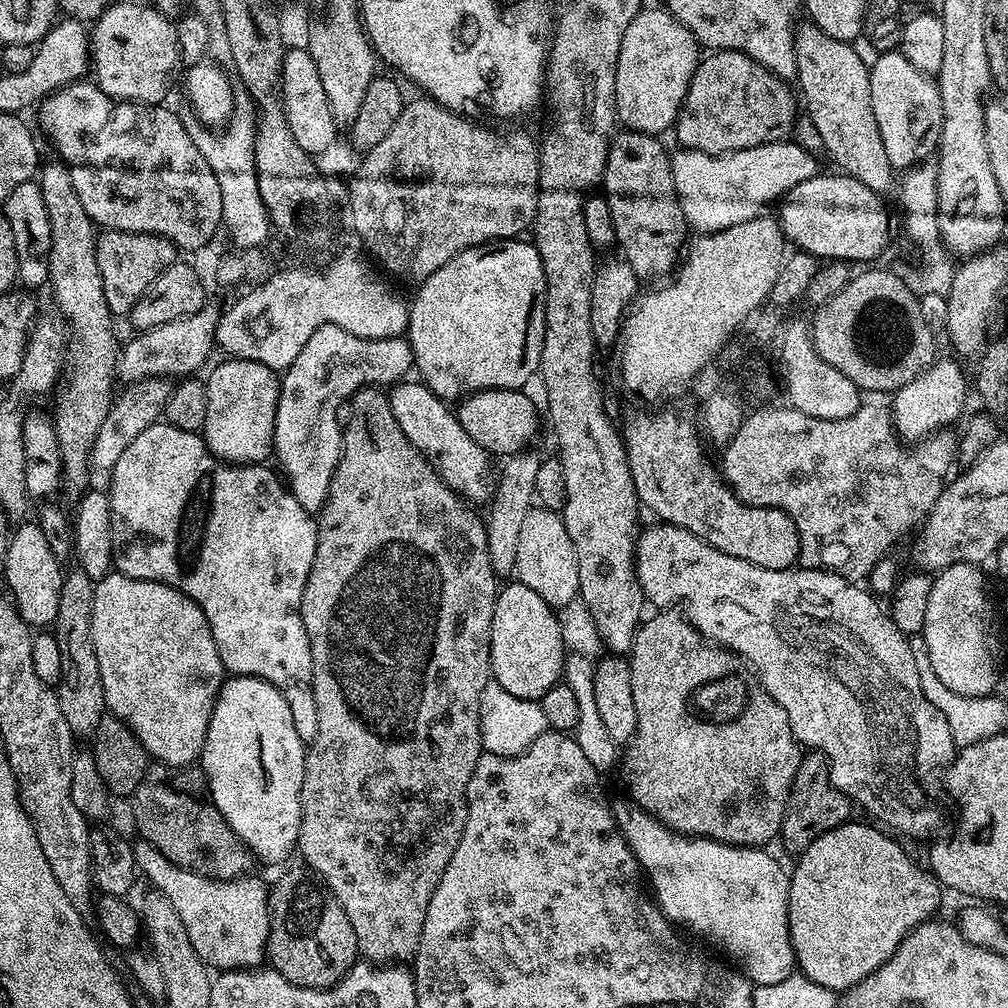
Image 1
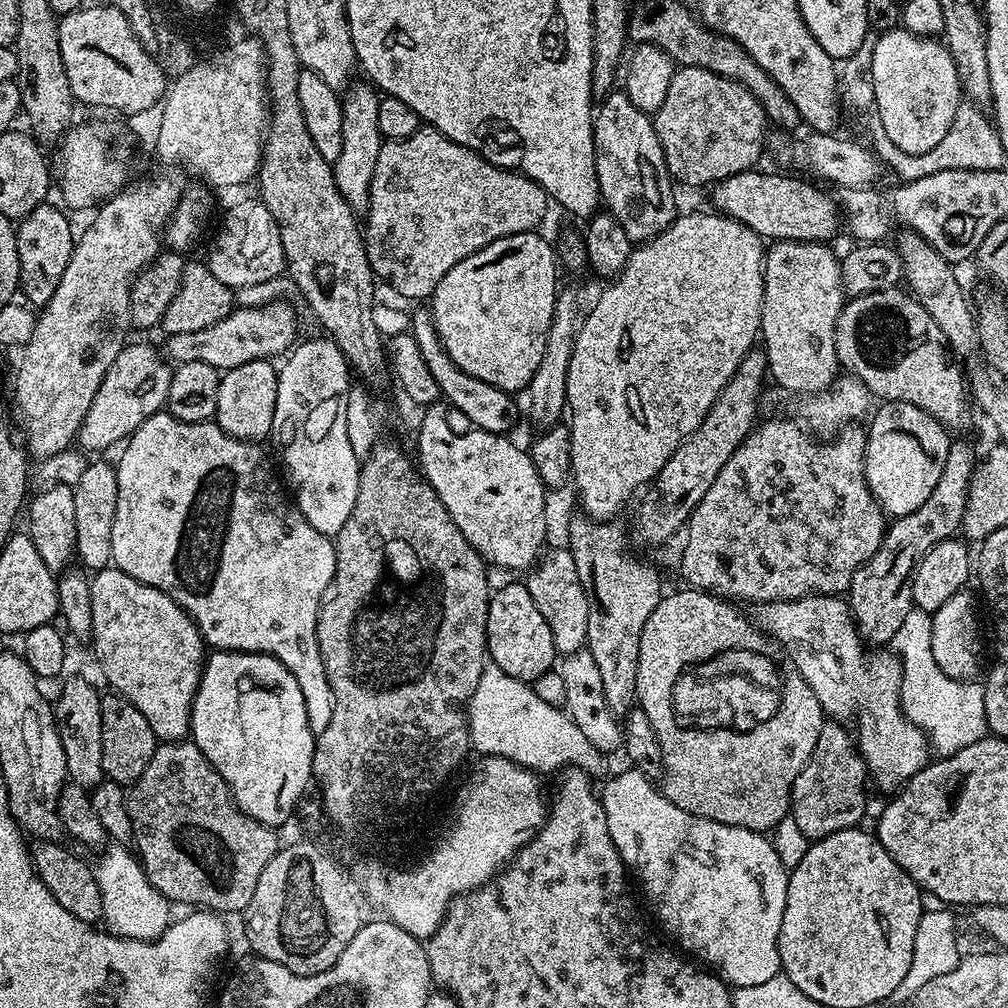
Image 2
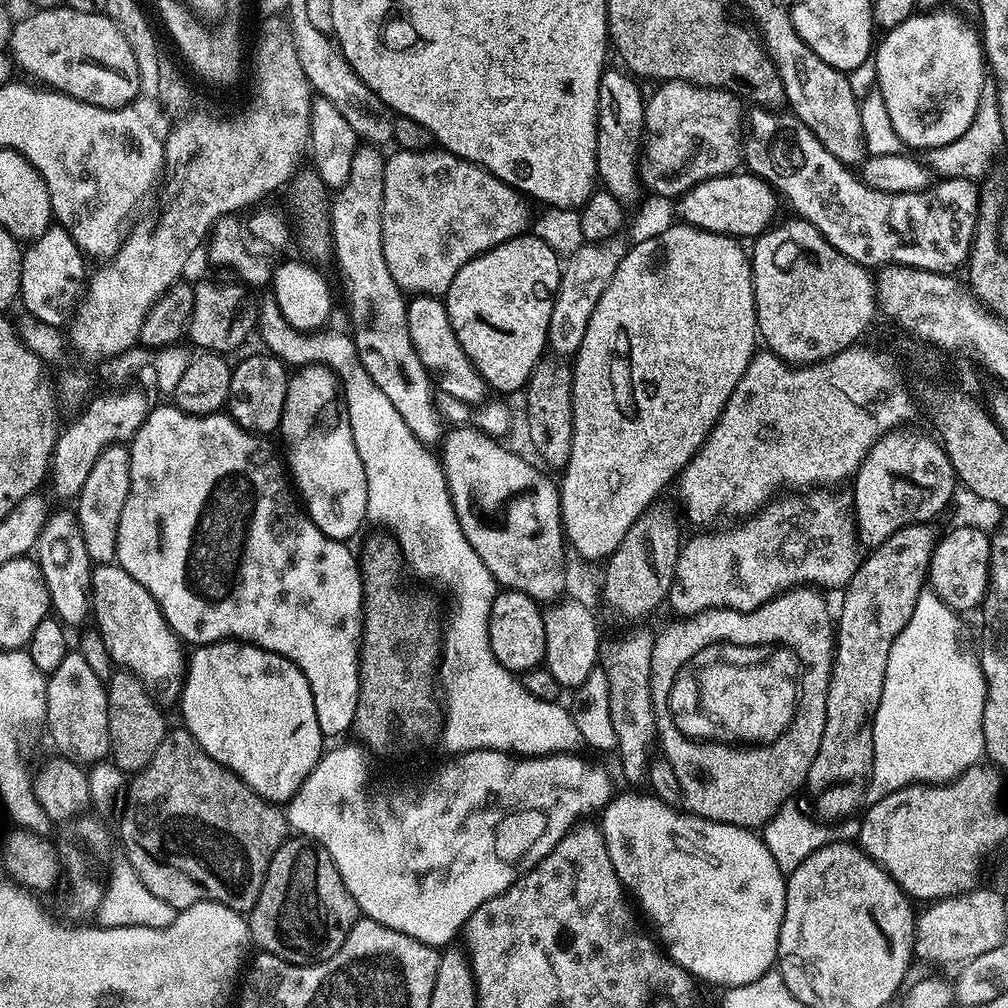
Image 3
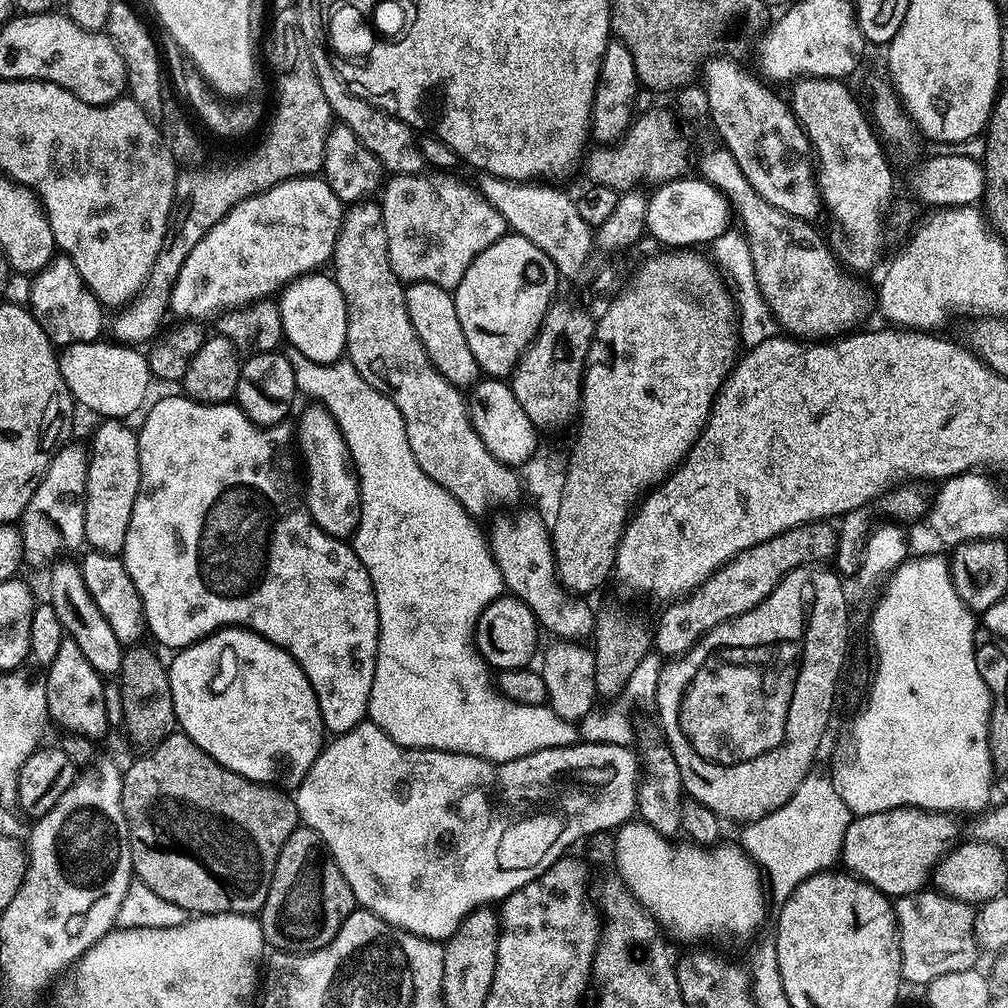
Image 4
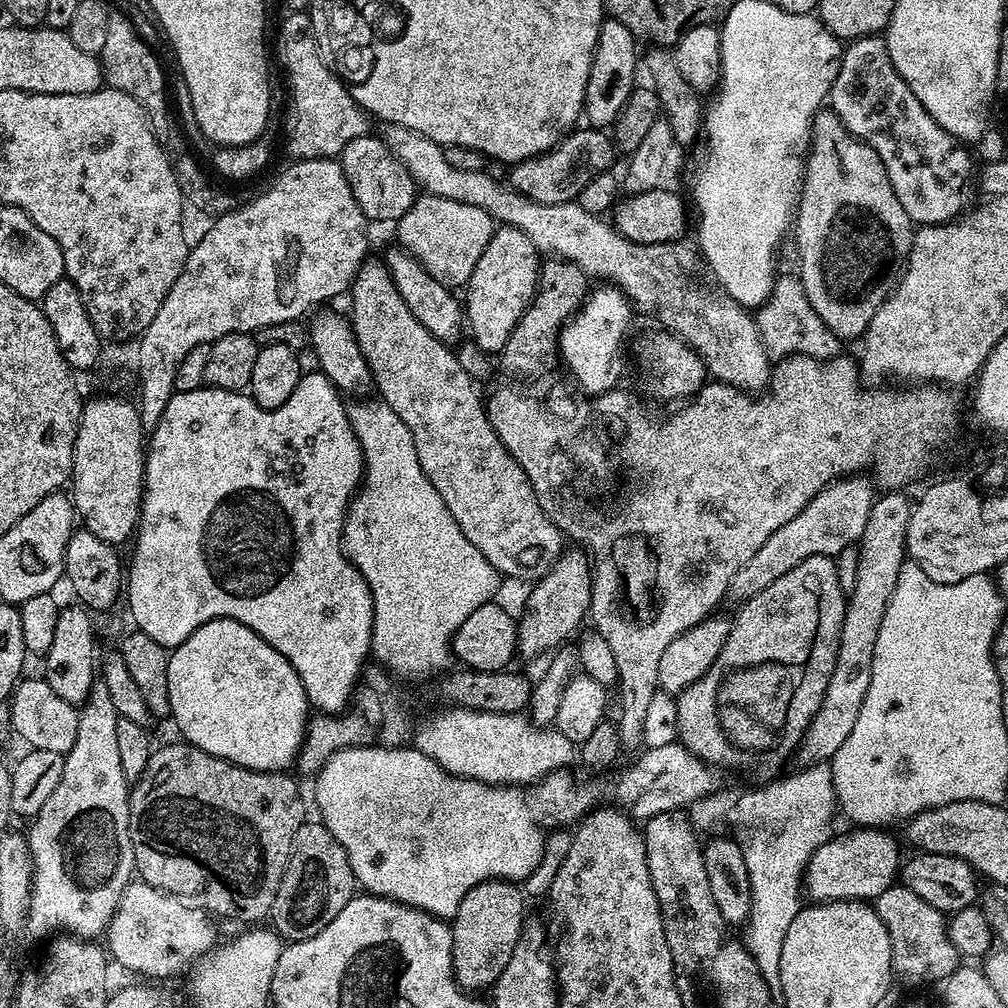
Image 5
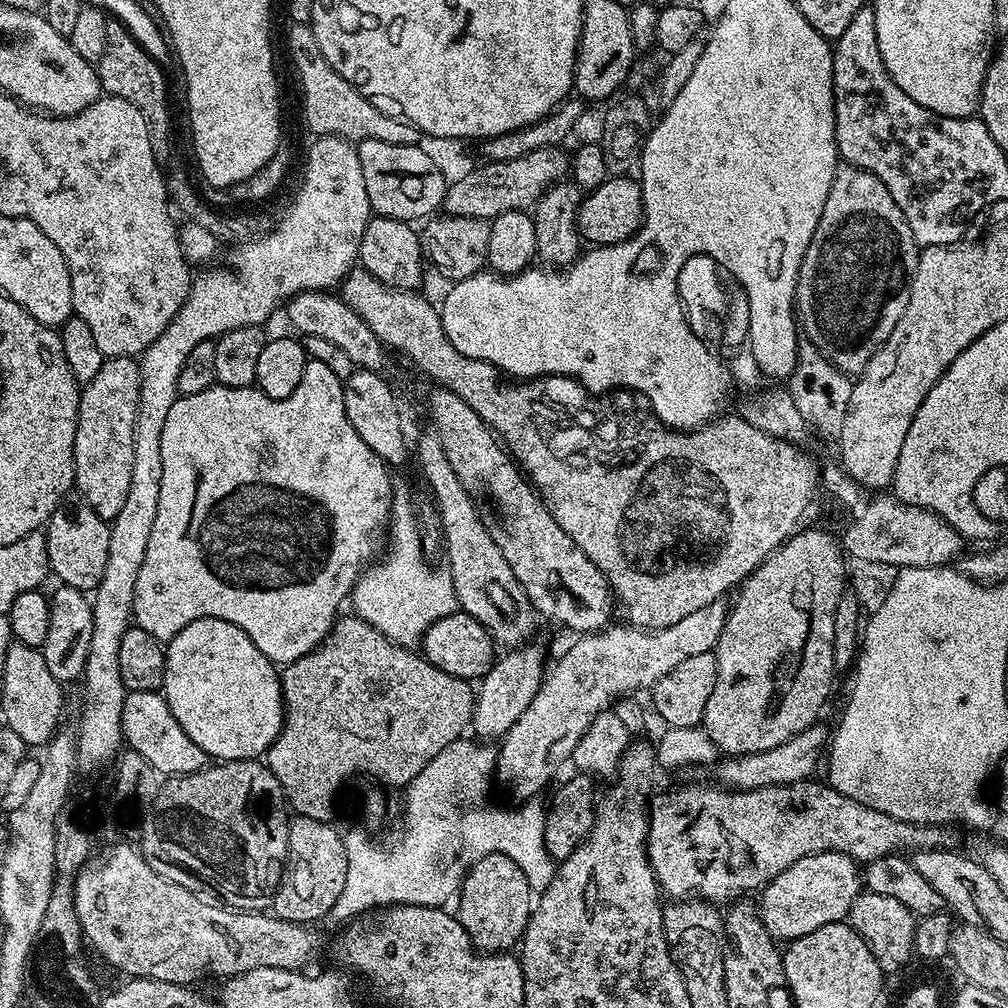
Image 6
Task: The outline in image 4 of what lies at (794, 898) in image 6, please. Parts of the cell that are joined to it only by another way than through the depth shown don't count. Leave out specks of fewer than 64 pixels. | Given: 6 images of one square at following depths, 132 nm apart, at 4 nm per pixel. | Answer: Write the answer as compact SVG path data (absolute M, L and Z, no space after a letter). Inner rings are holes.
M895 808L857 816L846 830L843 867L856 879L866 881L889 898L921 891L929 883L937 860L953 843L956 828L952 820L951 815L928 812L924 808Z

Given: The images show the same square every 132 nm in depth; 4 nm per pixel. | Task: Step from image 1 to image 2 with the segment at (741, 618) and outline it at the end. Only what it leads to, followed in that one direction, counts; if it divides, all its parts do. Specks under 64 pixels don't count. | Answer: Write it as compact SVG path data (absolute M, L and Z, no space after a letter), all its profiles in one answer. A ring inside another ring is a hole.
M809 594L800 597L799 600L770 600L767 602L760 602L755 605L755 608L756 616L754 615L754 623L756 627L760 629L765 637L771 638L771 636L773 636L773 638L784 647L785 654L792 659L791 667L800 673L800 677L808 683L810 690L814 690L814 698L818 698L818 702L824 707L825 713L836 722L848 722L851 716L856 719L854 743L859 751L860 757L864 759L864 765L868 767L869 777L871 777L872 780L876 779L876 784L882 791L888 792L887 794L895 793L911 776L918 774L918 770L922 770L925 764L929 763L930 755L928 756L928 752L930 753L930 745L928 737L924 735L923 730L921 730L917 724L911 724L911 722L908 721L906 714L900 708L900 687L902 686L902 666L900 665L900 657L892 650L872 651L865 647L860 639L860 631L856 628L856 621L852 618L852 610L848 606L847 599L841 598L836 594Z

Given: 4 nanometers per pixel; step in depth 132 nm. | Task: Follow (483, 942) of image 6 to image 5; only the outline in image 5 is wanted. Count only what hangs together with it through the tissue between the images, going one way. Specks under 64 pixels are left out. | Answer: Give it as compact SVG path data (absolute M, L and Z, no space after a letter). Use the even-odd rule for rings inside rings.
M484 880L462 898L462 906L458 906L450 923L454 978L465 992L476 994L479 988L491 989L506 970L526 923L524 900L525 893L510 880Z

